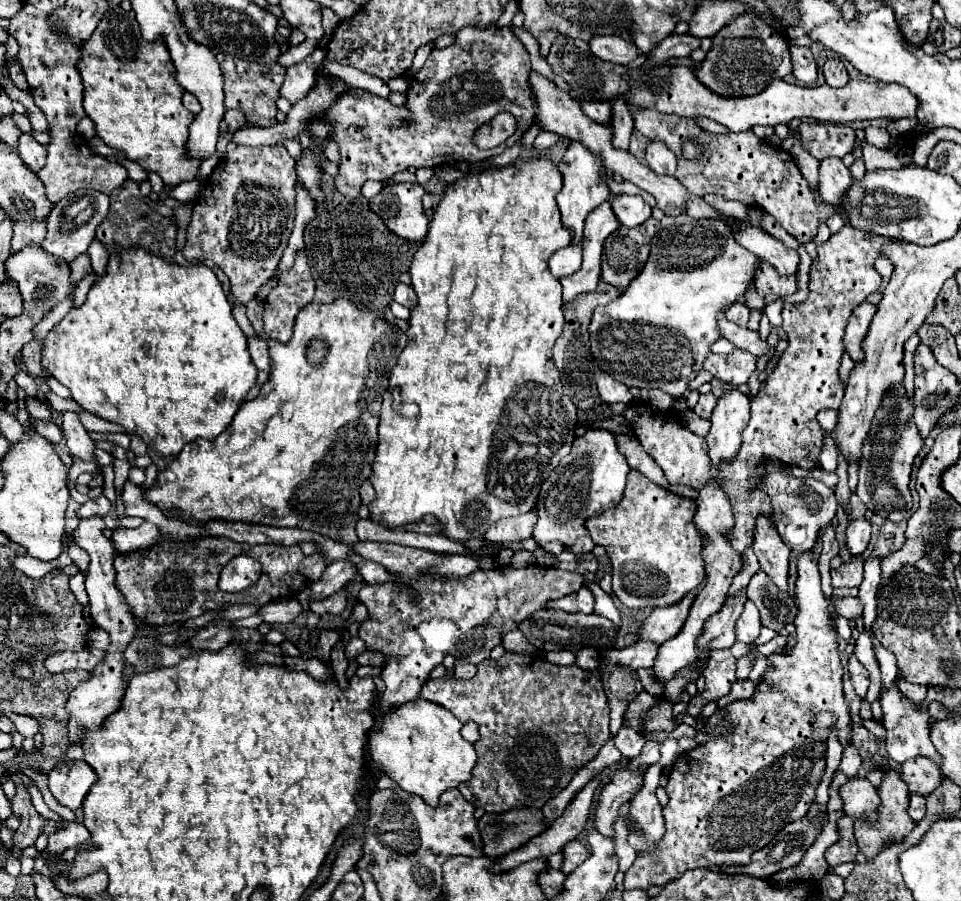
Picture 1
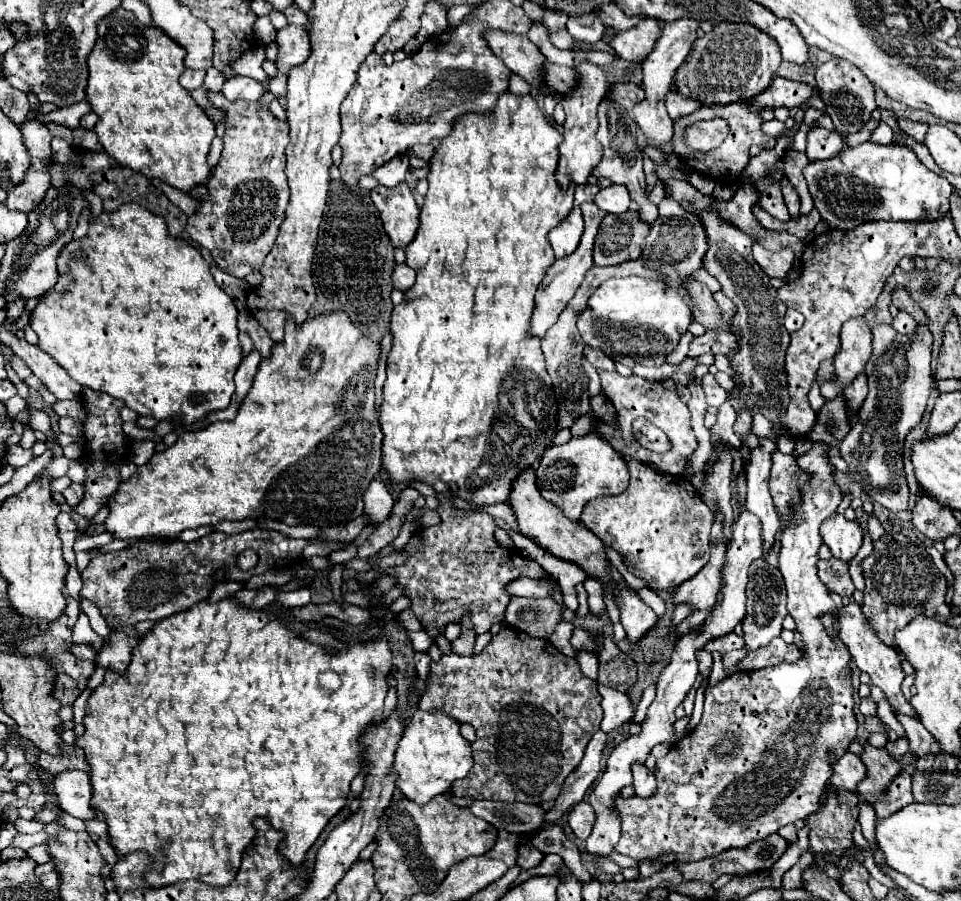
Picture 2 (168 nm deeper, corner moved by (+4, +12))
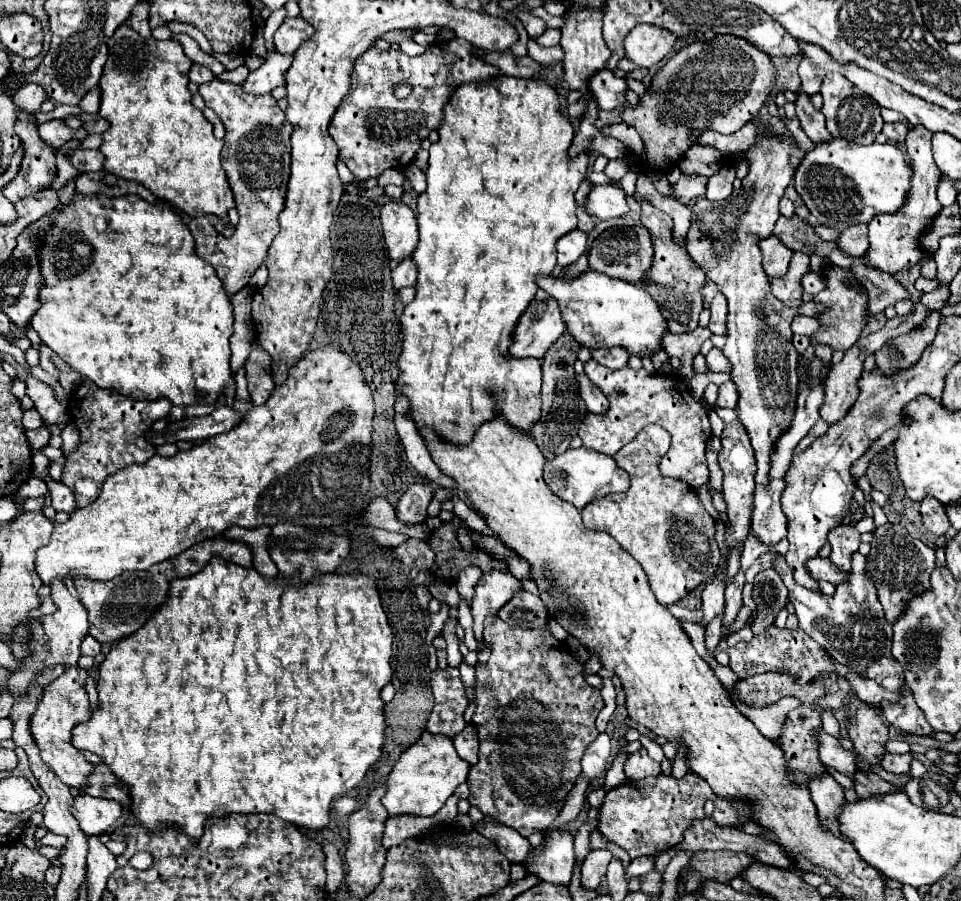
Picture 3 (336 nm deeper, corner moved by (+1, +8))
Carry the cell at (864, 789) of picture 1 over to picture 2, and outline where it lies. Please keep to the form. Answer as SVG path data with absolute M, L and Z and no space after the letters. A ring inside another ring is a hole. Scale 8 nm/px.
M845 752L843 756L835 758L831 762L831 768L833 768L833 776L829 782L837 788L855 790L857 784L865 778L865 766L863 766L861 758L851 752Z

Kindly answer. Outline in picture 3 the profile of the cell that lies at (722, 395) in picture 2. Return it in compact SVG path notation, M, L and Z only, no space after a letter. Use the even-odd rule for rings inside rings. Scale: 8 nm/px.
M728 380L718 388L716 406L718 408L734 408L736 402L738 402L738 392L734 392L734 384L730 384L730 380Z

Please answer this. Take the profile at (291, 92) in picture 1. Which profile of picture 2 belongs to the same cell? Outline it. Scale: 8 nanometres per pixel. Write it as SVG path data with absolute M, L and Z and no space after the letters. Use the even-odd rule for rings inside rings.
M287 24L285 28L281 28L277 32L277 48L279 48L279 56L277 56L277 68L281 72L289 72L293 66L303 64L309 54L311 54L311 42L309 42L309 34L301 28L301 26L291 26Z

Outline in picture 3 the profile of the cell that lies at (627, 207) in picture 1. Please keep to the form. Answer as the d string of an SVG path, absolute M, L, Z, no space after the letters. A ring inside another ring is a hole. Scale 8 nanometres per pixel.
M606 184L606 186L594 186L588 194L588 200L584 204L588 214L594 214L600 220L620 218L630 212L626 202L626 192L618 186Z

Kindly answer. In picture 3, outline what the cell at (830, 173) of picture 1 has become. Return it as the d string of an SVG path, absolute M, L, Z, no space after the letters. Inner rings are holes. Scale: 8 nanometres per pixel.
M800 90L798 92L798 100L794 102L794 106L796 106L798 120L802 124L802 130L808 134L808 138L814 144L828 144L832 140L832 136L830 136L830 132L826 128L824 114L814 110L814 106L810 104L810 96Z

